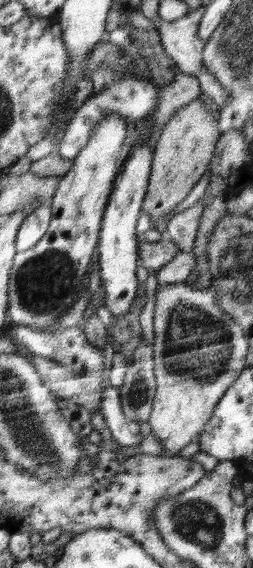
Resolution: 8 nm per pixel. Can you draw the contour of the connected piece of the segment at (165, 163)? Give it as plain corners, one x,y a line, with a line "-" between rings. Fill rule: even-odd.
198,97
188,105
180,107
170,121
162,127
160,139
154,146
152,171
148,182
142,211
150,215
151,228
156,232
165,232
170,221
170,211
180,205
198,180
204,175
215,152
216,142
221,133
218,131
220,115
214,115

